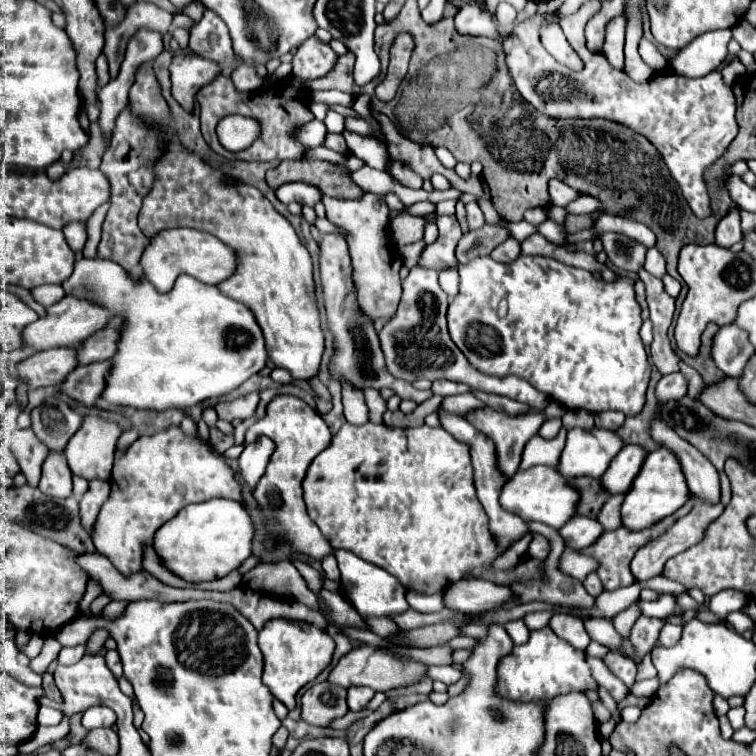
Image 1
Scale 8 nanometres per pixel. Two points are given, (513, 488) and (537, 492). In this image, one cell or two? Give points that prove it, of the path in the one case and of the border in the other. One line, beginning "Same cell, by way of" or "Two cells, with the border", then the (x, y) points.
Same cell, by way of (525, 487)

